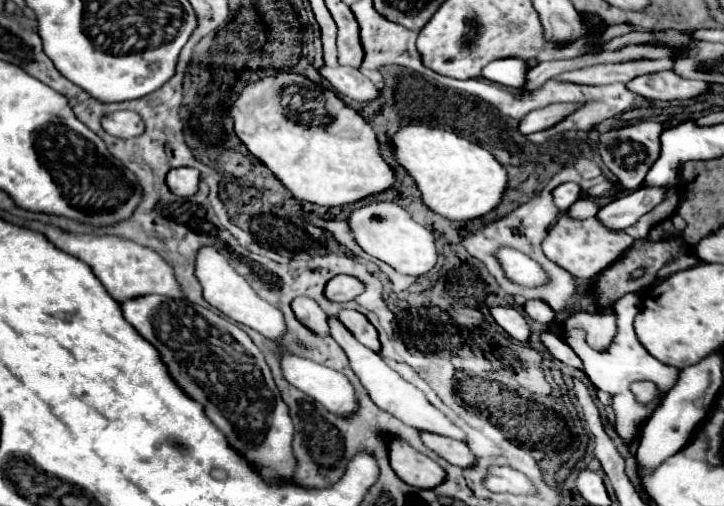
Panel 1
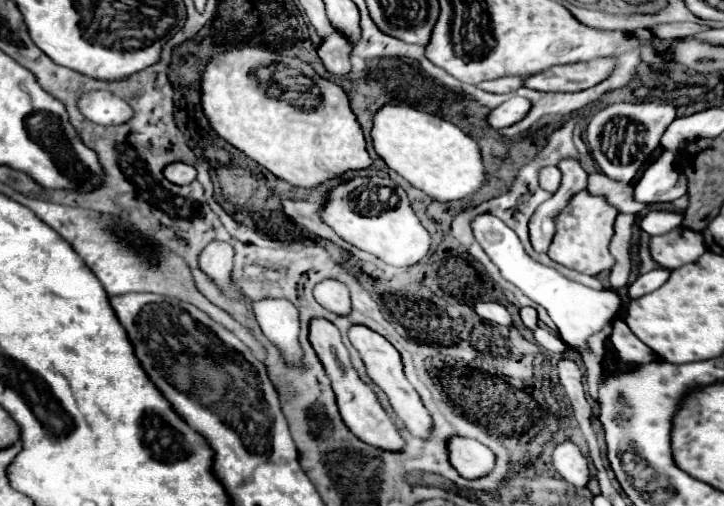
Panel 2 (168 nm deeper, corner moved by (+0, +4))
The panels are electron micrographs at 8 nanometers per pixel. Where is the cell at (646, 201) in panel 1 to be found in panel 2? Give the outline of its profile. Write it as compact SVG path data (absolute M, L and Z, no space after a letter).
M663 151L635 185L635 199L641 203L671 203L687 193L687 177L675 165L675 153Z

